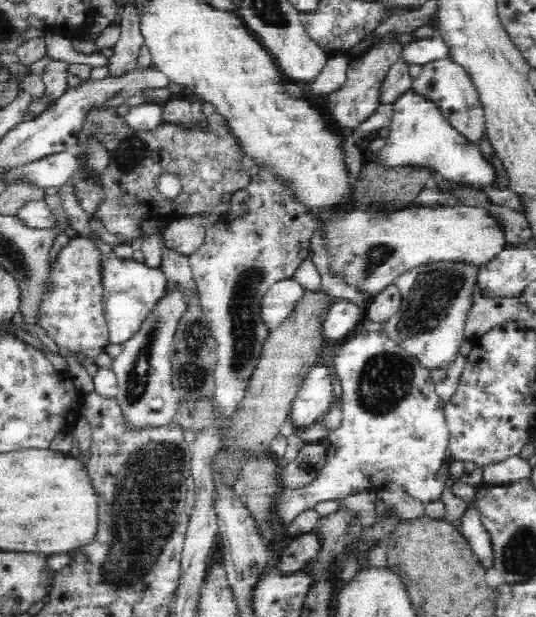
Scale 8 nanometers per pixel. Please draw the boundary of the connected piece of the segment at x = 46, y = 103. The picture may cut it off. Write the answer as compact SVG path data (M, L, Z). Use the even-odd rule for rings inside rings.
M52 60L52 62L44 69L42 75L45 91L41 97L32 97L23 121L35 119L41 115L46 109L49 109L57 99L63 97L65 92L69 89L67 86L67 68L68 64L59 60Z

